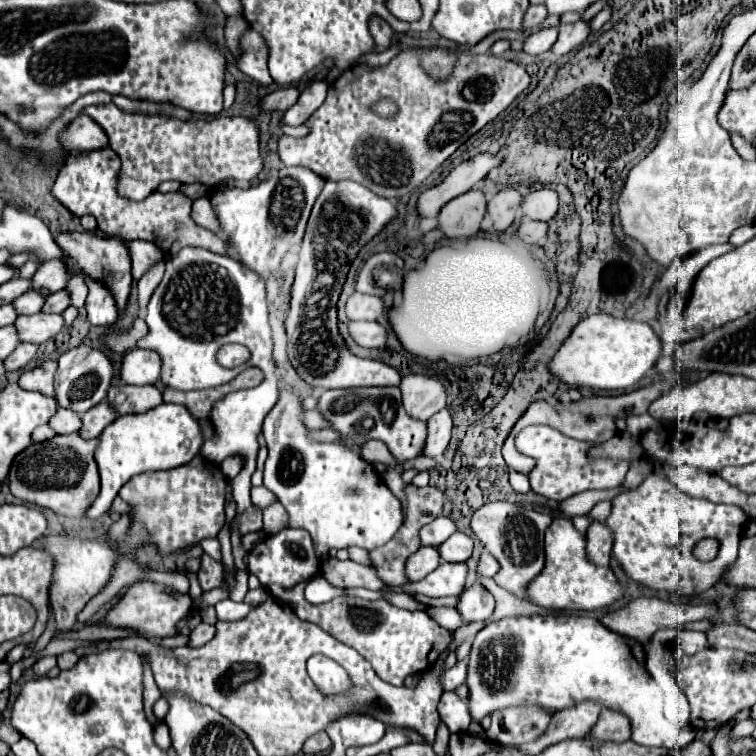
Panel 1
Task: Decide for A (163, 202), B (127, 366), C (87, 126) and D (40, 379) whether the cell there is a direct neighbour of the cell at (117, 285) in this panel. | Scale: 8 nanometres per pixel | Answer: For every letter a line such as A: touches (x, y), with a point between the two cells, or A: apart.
A: touches (118, 238)
B: apart
C: apart
D: apart

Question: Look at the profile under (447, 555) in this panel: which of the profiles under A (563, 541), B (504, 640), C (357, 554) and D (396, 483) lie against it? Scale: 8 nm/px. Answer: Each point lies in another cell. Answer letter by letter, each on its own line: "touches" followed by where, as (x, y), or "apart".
A: apart
B: apart
C: apart
D: apart

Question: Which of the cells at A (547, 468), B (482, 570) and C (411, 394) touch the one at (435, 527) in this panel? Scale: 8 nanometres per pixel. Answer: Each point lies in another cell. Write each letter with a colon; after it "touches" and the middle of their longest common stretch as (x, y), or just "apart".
A: apart
B: apart
C: apart

